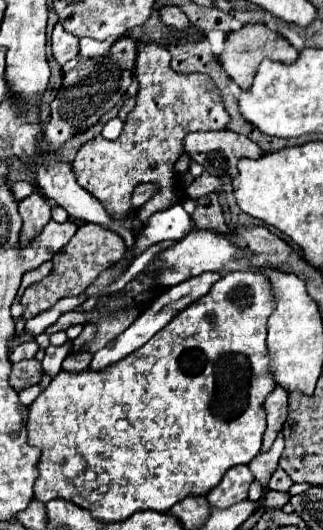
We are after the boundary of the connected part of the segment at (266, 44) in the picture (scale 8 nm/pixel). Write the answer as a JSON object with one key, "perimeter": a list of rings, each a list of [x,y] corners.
{"perimeter":[[[246,23],[242,29],[238,31],[230,31],[226,41],[224,41],[224,51],[218,57],[224,73],[240,87],[240,89],[248,89],[250,81],[254,77],[254,69],[260,65],[262,59],[276,59],[282,63],[294,63],[298,59],[298,51],[278,33],[270,31],[264,23]]]}

